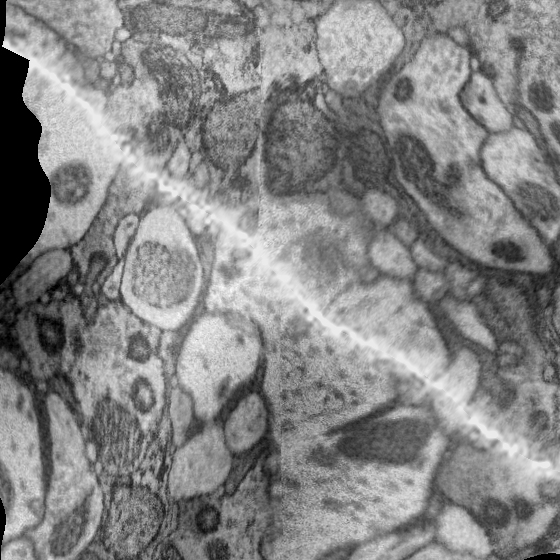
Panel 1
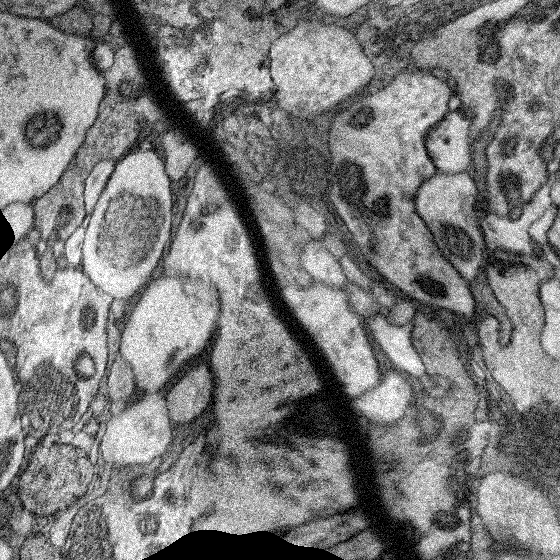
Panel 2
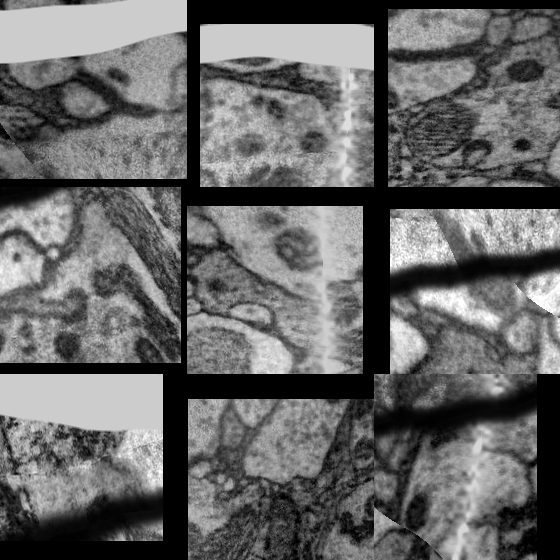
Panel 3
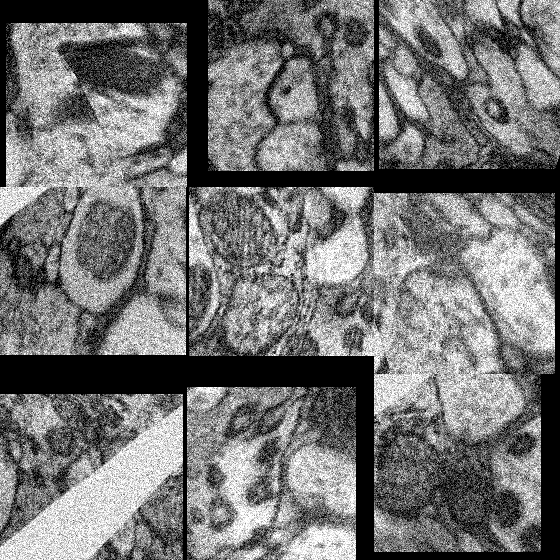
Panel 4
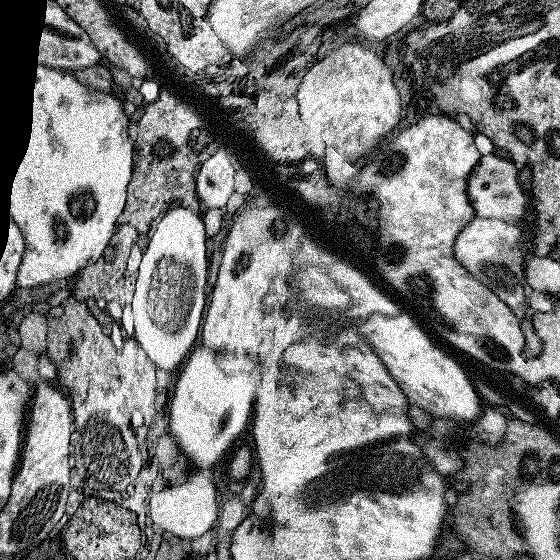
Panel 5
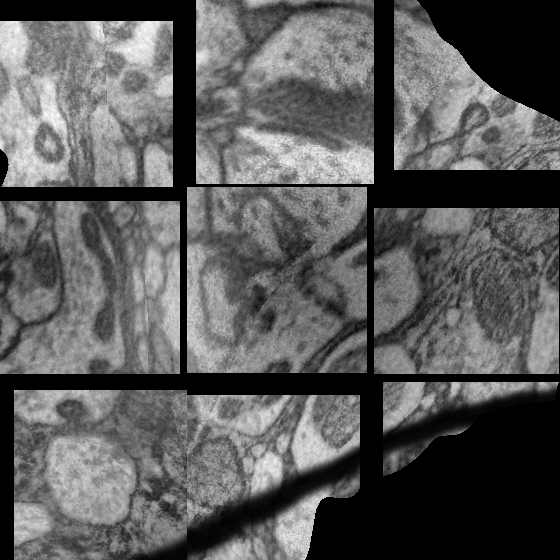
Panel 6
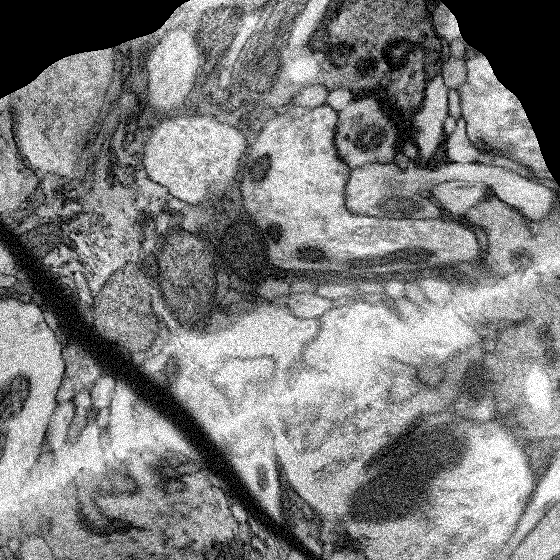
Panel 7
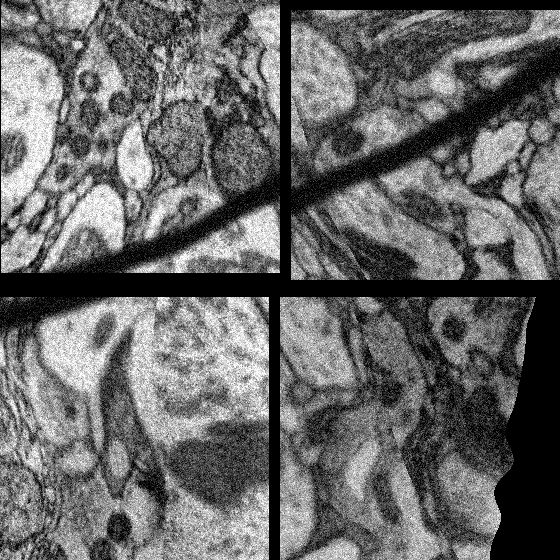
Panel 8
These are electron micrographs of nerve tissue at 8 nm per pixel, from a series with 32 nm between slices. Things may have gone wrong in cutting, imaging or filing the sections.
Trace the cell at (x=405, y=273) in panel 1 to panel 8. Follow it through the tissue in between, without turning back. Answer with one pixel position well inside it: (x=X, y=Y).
(x=306, y=255)

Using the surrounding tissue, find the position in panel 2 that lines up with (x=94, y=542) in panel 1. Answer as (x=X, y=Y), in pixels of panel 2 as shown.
(x=8, y=492)

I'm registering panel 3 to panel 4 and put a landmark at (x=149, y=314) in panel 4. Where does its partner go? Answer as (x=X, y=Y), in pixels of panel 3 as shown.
(x=175, y=52)

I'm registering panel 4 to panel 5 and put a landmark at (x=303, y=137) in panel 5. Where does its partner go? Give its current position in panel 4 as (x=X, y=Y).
(x=424, y=391)

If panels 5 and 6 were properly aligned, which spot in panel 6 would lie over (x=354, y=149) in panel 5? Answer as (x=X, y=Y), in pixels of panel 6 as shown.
(x=98, y=441)

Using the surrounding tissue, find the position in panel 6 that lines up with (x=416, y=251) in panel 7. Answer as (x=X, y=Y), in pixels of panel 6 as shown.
(x=85, y=231)

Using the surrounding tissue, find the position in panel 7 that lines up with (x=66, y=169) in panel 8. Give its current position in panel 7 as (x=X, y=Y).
(x=85, y=364)

